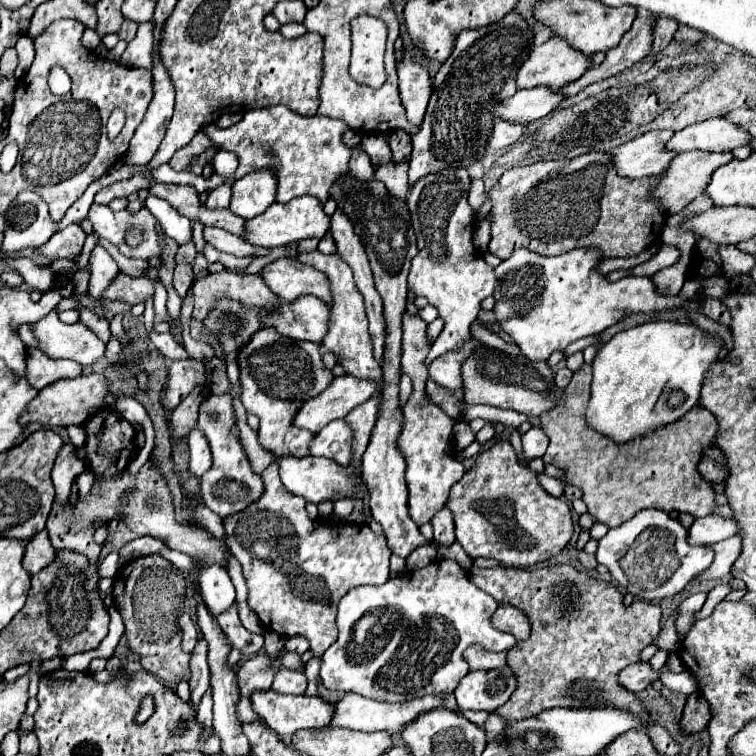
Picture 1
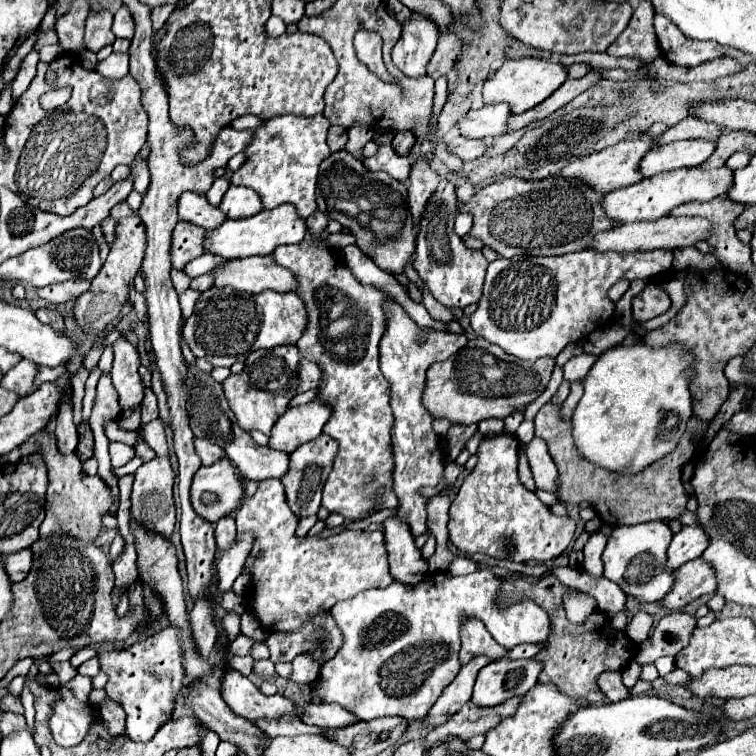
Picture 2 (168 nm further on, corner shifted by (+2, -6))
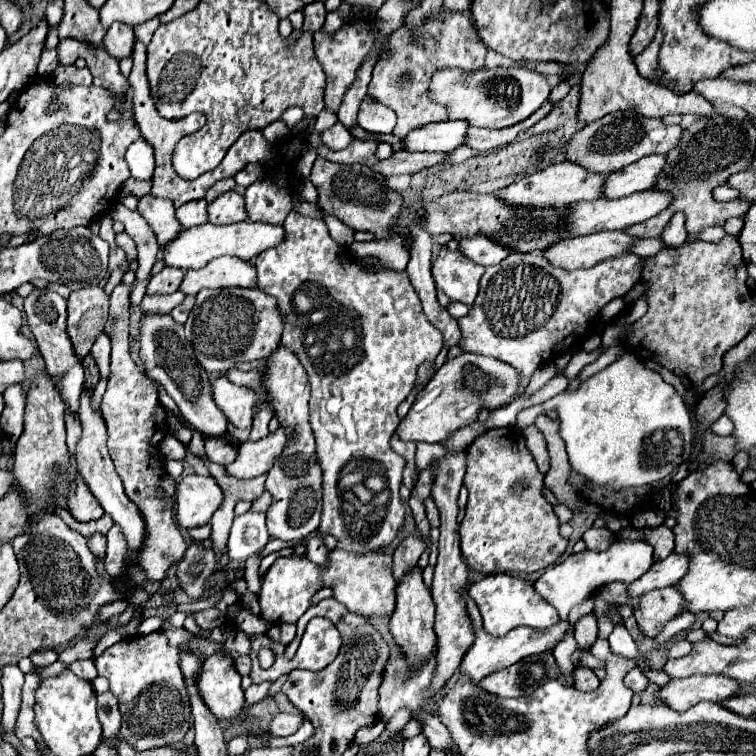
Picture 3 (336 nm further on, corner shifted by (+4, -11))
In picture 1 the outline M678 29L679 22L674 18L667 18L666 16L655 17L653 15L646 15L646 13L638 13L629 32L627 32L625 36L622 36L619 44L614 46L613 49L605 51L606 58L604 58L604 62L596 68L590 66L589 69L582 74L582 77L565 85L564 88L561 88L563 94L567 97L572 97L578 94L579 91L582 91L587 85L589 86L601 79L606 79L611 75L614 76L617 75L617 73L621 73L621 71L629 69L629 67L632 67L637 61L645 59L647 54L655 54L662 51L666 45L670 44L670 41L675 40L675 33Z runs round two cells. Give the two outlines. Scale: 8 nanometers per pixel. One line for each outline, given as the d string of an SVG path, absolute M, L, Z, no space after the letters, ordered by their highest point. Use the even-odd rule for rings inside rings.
M638 13L629 32L622 36L619 44L614 46L613 49L605 51L606 58L604 58L604 62L596 68L590 66L582 74L582 77L561 88L563 94L572 97L587 85L606 79L611 75L617 75L617 73L632 67L637 61L645 59L649 51L652 50L655 18L653 15Z
M657 16L655 18L654 39L652 42L652 50L649 54L655 54L675 40L675 33L679 29L679 22L674 18L666 16Z

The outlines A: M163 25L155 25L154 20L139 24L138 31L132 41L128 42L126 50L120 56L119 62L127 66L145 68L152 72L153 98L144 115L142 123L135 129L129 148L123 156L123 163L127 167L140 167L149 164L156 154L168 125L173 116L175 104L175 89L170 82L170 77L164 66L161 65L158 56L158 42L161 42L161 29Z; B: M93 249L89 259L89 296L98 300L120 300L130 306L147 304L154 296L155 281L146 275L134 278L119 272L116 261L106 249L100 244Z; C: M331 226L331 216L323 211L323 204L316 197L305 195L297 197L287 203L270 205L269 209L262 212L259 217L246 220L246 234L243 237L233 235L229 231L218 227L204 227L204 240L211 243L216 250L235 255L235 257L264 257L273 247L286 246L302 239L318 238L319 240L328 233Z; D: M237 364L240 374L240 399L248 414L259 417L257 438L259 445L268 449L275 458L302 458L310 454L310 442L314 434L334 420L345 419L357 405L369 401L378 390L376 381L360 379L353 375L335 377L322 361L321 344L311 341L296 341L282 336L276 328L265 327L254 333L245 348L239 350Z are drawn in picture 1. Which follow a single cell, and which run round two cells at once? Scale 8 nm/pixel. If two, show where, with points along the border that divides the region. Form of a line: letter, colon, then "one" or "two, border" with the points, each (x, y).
A: two, border (155, 25), (153, 28), (151, 53), (152, 71)
B: two, border (118, 271), (101, 295), (102, 298)
C: two, border (242, 237), (254, 245), (269, 249)
D: two, border (335, 378), (324, 390), (309, 398), (293, 417), (295, 425), (314, 433)

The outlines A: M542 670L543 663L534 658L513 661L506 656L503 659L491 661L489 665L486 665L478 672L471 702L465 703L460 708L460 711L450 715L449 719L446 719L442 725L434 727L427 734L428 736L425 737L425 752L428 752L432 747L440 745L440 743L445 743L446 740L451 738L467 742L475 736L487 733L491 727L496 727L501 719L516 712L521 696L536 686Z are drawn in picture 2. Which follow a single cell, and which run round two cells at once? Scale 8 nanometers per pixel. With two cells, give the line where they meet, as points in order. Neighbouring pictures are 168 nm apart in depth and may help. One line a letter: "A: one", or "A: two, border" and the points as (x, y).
A: two, border (520, 697), (514, 696), (490, 706), (476, 705), (471, 702)

